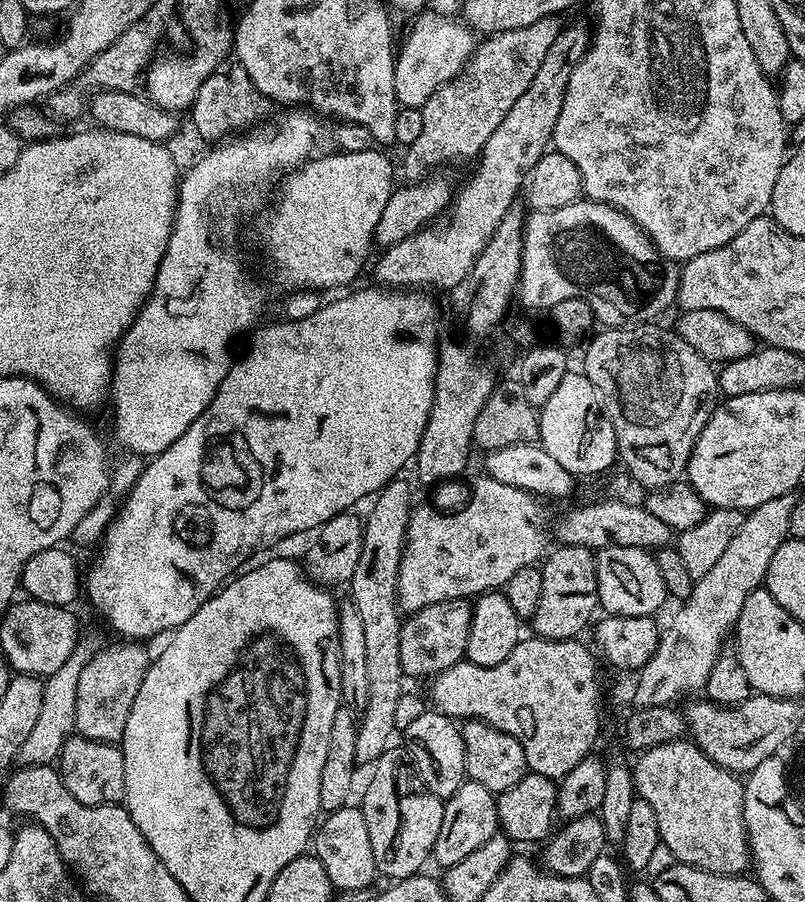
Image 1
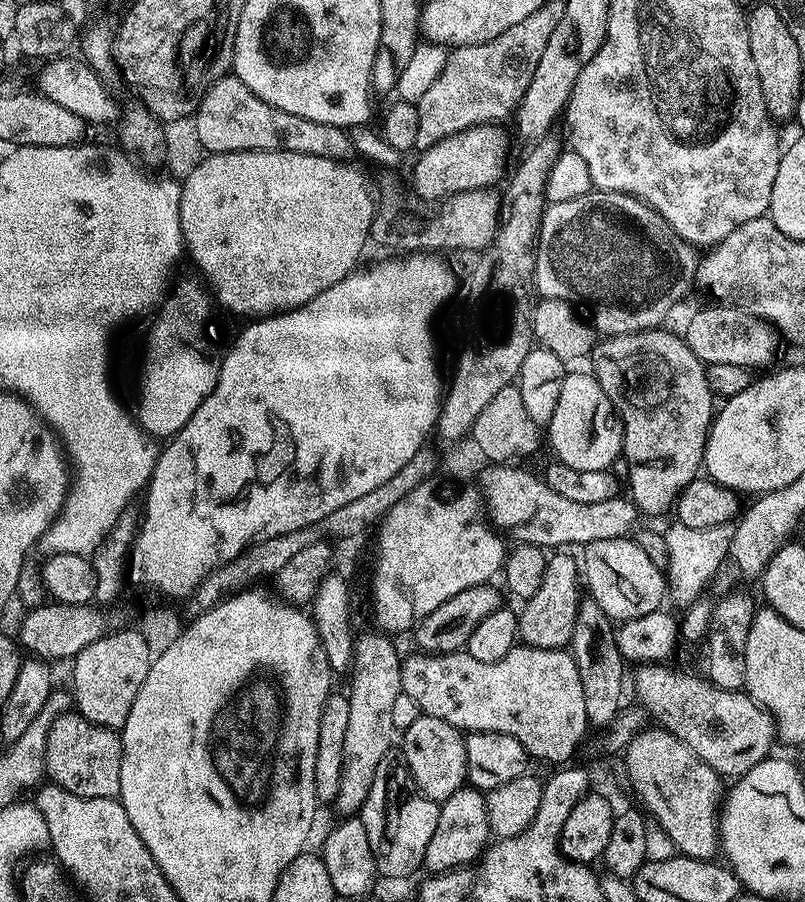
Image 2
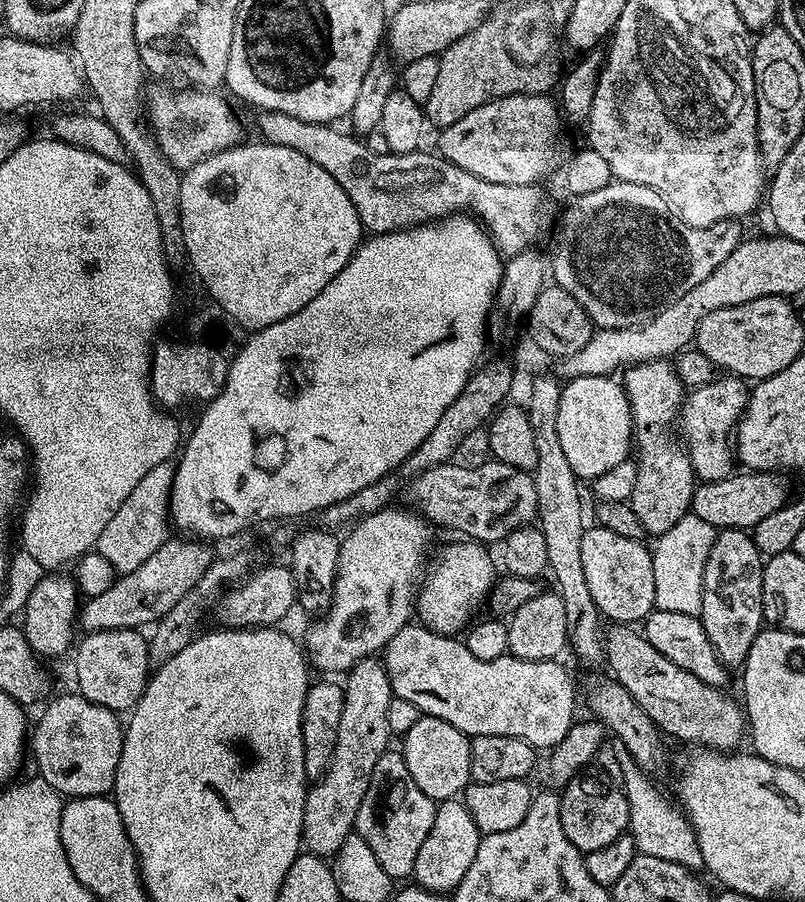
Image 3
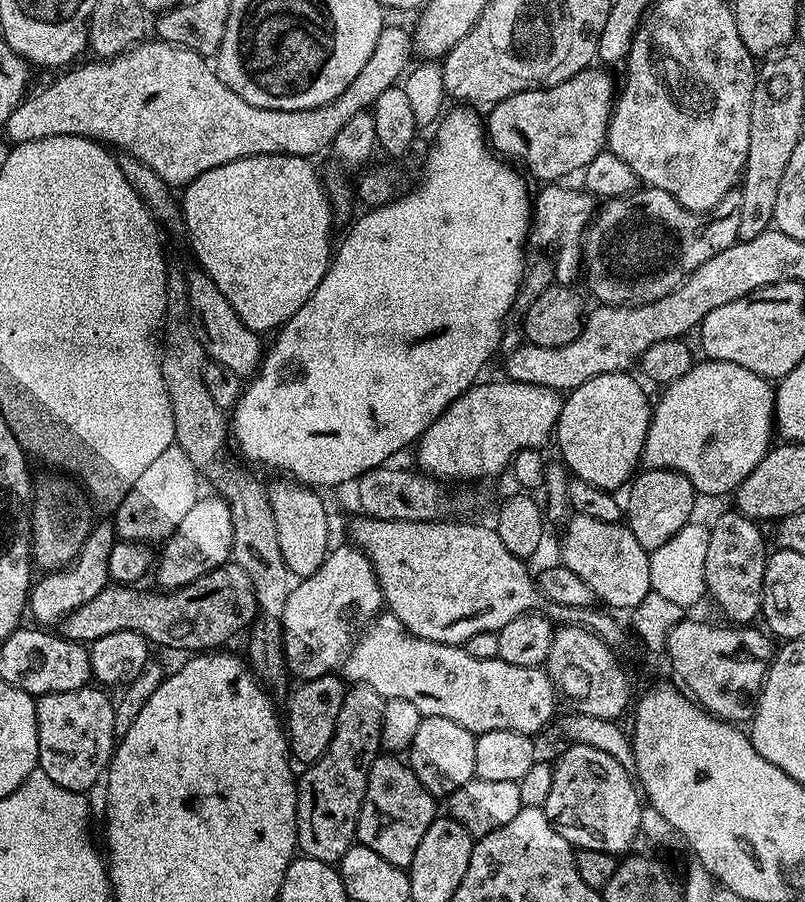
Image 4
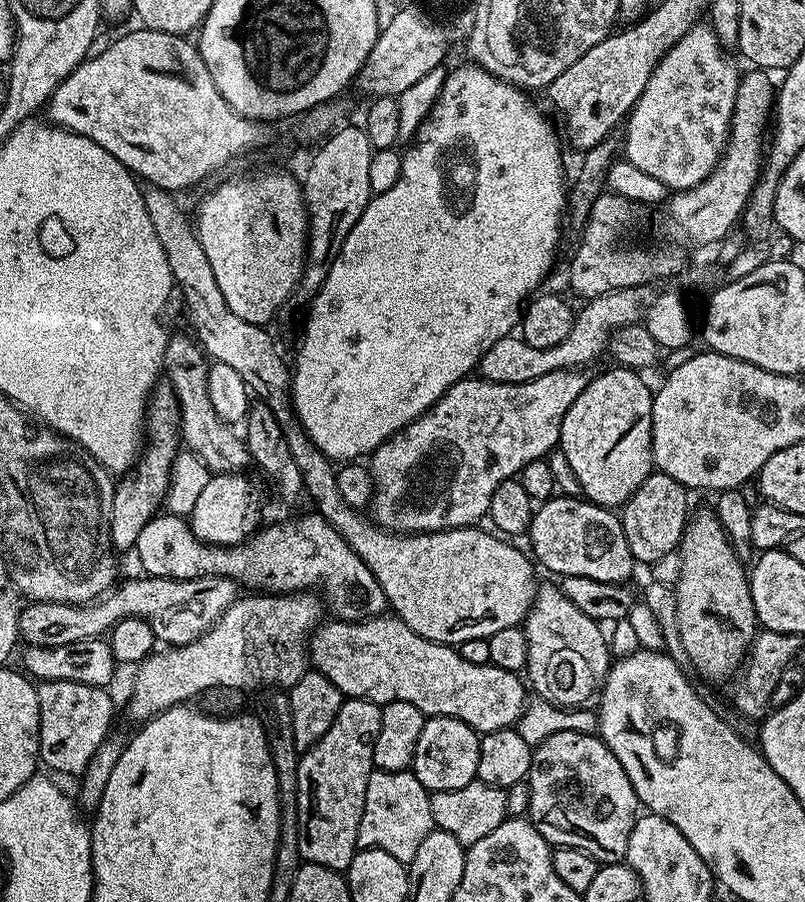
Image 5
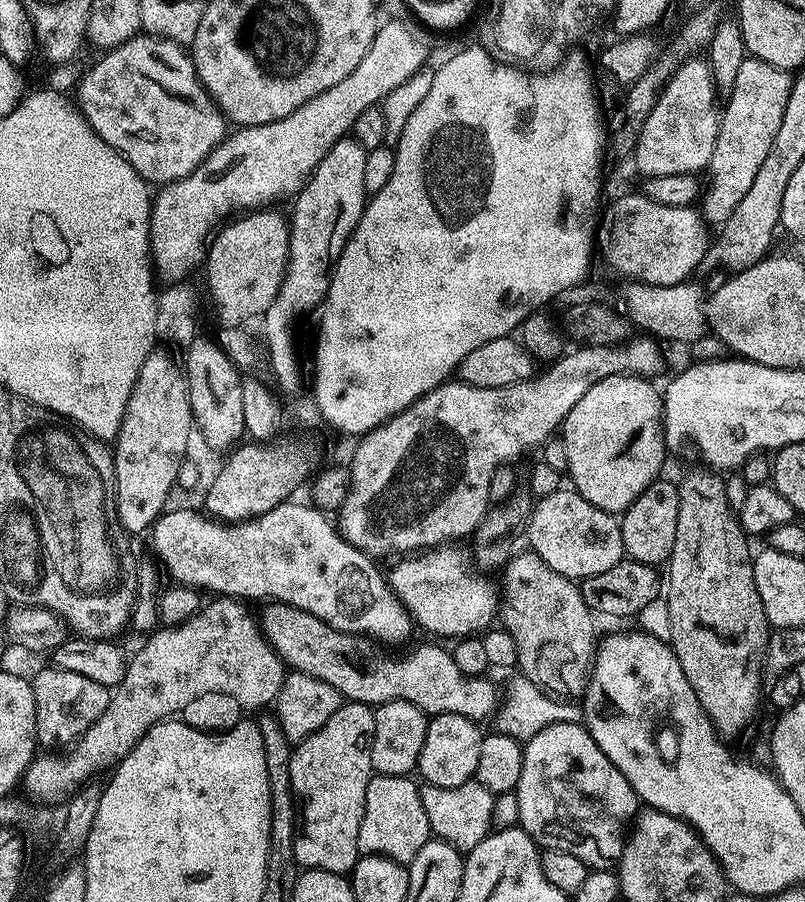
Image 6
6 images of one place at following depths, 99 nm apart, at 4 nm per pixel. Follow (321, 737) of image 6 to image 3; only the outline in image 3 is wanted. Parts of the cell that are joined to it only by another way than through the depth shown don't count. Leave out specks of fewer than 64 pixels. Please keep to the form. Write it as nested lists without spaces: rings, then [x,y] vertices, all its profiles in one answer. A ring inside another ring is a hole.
[[[369,658],[360,660],[347,673],[343,681],[344,705],[342,706],[342,722],[338,722],[338,742],[334,742],[334,754],[326,774],[309,787],[306,806],[304,807],[304,835],[302,844],[313,856],[331,858],[346,842],[346,838],[353,835],[356,827],[358,806],[362,806],[362,798],[366,798],[366,790],[370,786],[370,778],[374,774],[374,766],[378,766],[378,758],[389,751],[390,733],[386,726],[386,709],[394,699],[390,678],[386,674],[383,663],[379,659]]]

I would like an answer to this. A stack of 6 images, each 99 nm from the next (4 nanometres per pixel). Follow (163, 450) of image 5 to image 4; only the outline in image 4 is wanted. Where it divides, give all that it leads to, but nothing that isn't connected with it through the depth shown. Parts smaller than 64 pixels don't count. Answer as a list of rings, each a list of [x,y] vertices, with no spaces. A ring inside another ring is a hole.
[[[97,523],[84,543],[79,545],[75,559],[66,568],[49,571],[44,577],[33,583],[28,593],[27,611],[33,616],[35,623],[40,626],[56,626],[70,615],[78,606],[90,602],[102,589],[109,587],[108,559],[112,553],[113,544],[118,537],[111,523]]]

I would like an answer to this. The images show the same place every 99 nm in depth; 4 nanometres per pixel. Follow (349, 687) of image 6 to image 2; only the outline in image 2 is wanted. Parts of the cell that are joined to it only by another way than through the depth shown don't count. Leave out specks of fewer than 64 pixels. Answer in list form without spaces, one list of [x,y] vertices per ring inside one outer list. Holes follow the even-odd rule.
[[[517,646],[510,649],[506,658],[498,662],[478,662],[467,650],[429,654],[423,650],[413,651],[413,656],[405,655],[400,666],[401,689],[414,702],[418,702],[425,716],[442,718],[450,726],[469,732],[497,732],[510,734],[522,742],[529,757],[549,760],[552,766],[564,766],[589,731],[589,709],[582,694],[582,682],[578,678],[578,666],[571,651],[562,648],[529,648]]]

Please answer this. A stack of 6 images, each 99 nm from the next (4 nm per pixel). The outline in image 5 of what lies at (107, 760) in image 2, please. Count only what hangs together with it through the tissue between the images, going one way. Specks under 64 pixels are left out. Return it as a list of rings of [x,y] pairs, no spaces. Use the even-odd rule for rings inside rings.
[[[57,680],[43,681],[37,687],[38,710],[40,711],[40,764],[53,768],[64,776],[79,777],[86,770],[90,758],[101,746],[103,740],[109,736],[112,724],[112,696],[111,691],[86,686],[82,682],[58,682]]]

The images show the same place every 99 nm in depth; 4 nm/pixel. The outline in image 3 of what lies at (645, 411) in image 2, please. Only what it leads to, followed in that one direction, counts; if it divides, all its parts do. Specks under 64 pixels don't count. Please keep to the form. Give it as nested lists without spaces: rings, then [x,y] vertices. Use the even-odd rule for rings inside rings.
[[[668,358],[623,369],[622,383],[632,411],[634,448],[637,453],[640,451],[630,502],[634,506],[634,514],[638,514],[642,521],[645,533],[657,538],[672,526],[677,526],[679,520],[690,512],[692,495],[698,483],[691,459],[677,432],[686,389],[678,378],[675,363]]]

